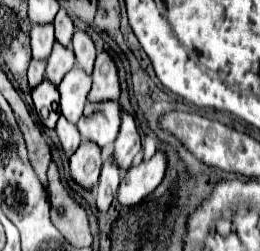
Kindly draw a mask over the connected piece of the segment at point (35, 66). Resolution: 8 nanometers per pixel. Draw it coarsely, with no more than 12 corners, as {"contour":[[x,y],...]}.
{"contour":[[31,60],[27,76],[29,88],[45,78],[45,60]]}

